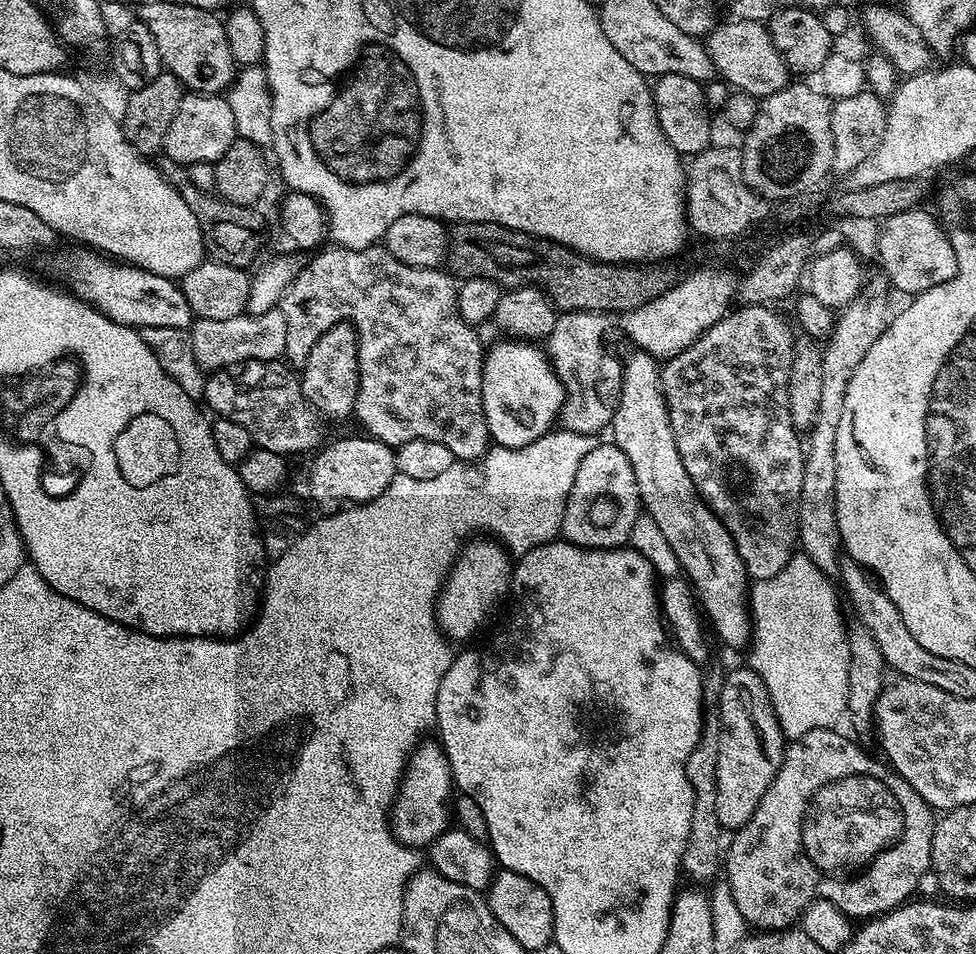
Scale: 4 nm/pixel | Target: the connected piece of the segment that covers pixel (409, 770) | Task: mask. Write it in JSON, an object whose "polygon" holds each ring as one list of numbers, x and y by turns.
{"polygon":[[421,739,408,757,400,790,392,804,390,823,400,844,417,850,427,849,450,827,450,801,454,796,454,781,450,762,435,739]]}

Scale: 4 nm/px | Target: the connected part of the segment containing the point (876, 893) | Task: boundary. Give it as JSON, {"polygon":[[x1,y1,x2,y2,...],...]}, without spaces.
{"polygon":[[833,727,815,728,785,747,783,764,774,782,767,787,754,814,731,835,732,842,727,843,722,872,734,894,734,902,738,902,738,910,742,910,742,918,746,918,753,929,787,930,803,917,809,904,817,899,810,858,806,858,802,850,806,824,802,820,804,802,814,794,820,783,839,775,861,771,876,778,888,778,888,794,900,798,906,814,904,842,898,850,880,856,880,864,876,864,866,878,854,884,854,908,870,910,872,906,874,918,883,916,911,901,914,896,912,891,923,882,924,875,929,875,932,866,933,809,929,808,918,790,914,790,914,786,890,769,887,763,874,760,856,744,858,742,853,737,850,739,837,730]]}

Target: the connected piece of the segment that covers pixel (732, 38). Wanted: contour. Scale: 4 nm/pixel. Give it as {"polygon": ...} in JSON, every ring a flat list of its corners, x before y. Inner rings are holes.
{"polygon":[[732,18,728,22,729,24,717,23,716,27,706,37,706,47,712,59,712,65,716,67,716,76,735,91,745,92,757,98,772,95,788,86,790,83,790,69,778,54,767,27,758,21,744,21]]}

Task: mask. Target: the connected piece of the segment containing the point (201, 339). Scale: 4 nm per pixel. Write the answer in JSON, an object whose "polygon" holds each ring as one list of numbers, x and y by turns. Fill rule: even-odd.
{"polygon":[[279,306,257,316,242,315,223,322,197,319,190,329,194,358,205,370,228,370,250,360,280,360,286,350,286,318]]}

